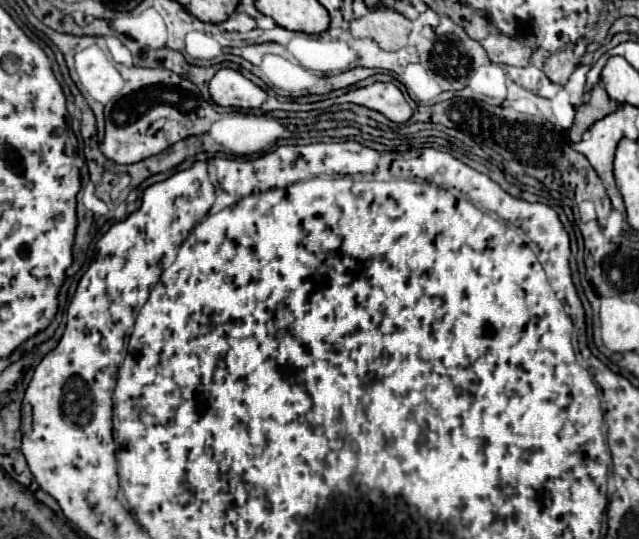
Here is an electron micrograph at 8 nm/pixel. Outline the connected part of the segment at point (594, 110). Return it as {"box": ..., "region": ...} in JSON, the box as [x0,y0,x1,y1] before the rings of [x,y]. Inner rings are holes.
{"box":[569,85,619,143],"region":[[[595,85],[593,91],[591,91],[591,97],[585,105],[579,105],[577,107],[577,115],[575,115],[575,121],[569,129],[569,139],[573,143],[577,143],[583,135],[583,131],[587,131],[587,127],[591,127],[591,123],[603,119],[605,115],[613,113],[619,109],[619,103],[615,103],[613,99],[609,99],[607,91],[601,87],[601,85]]]}

